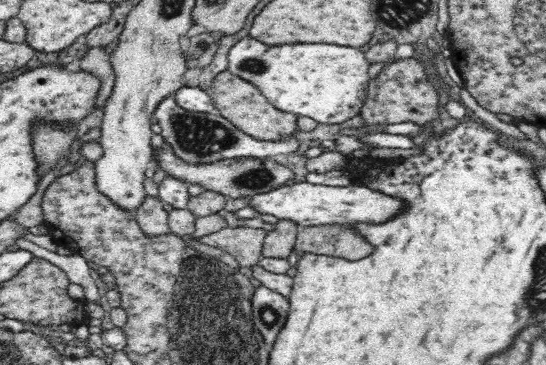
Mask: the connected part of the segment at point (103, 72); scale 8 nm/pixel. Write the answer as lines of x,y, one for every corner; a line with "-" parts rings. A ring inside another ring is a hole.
101,46
90,47
80,59
81,70
97,76
101,80
101,88
97,95
95,110
103,106
111,96
117,77
109,60
109,52

